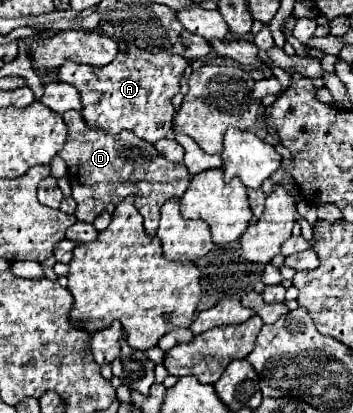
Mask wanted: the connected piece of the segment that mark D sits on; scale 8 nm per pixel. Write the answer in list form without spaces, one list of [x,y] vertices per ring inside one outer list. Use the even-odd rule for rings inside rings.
[[[68,111],[62,117],[68,127],[68,139],[58,155],[68,165],[68,179],[72,185],[72,197],[76,201],[76,219],[92,223],[108,203],[120,203],[124,197],[132,195],[136,199],[136,209],[144,217],[146,233],[150,237],[156,235],[160,207],[174,197],[180,199],[190,185],[192,175],[186,165],[164,159],[160,153],[156,153],[154,145],[138,139],[130,131],[108,135],[96,127],[88,127],[78,111]]]

